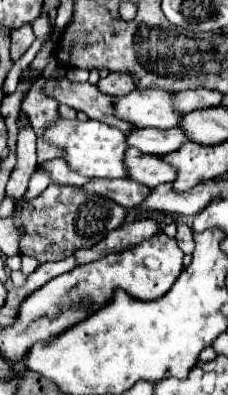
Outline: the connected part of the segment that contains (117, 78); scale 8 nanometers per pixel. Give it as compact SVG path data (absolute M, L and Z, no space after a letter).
M109 73L105 79L99 79L97 87L99 87L99 91L103 91L105 95L111 95L111 97L127 95L129 91L135 89L131 75L125 75L125 73Z

